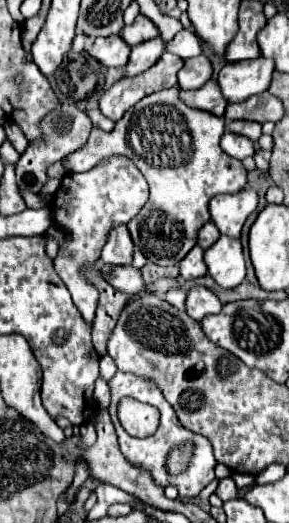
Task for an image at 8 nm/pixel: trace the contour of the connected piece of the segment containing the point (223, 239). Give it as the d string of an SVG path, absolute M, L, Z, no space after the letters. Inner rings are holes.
M220 235L220 239L206 249L204 261L208 265L208 273L224 289L232 289L246 279L246 261L240 239Z

